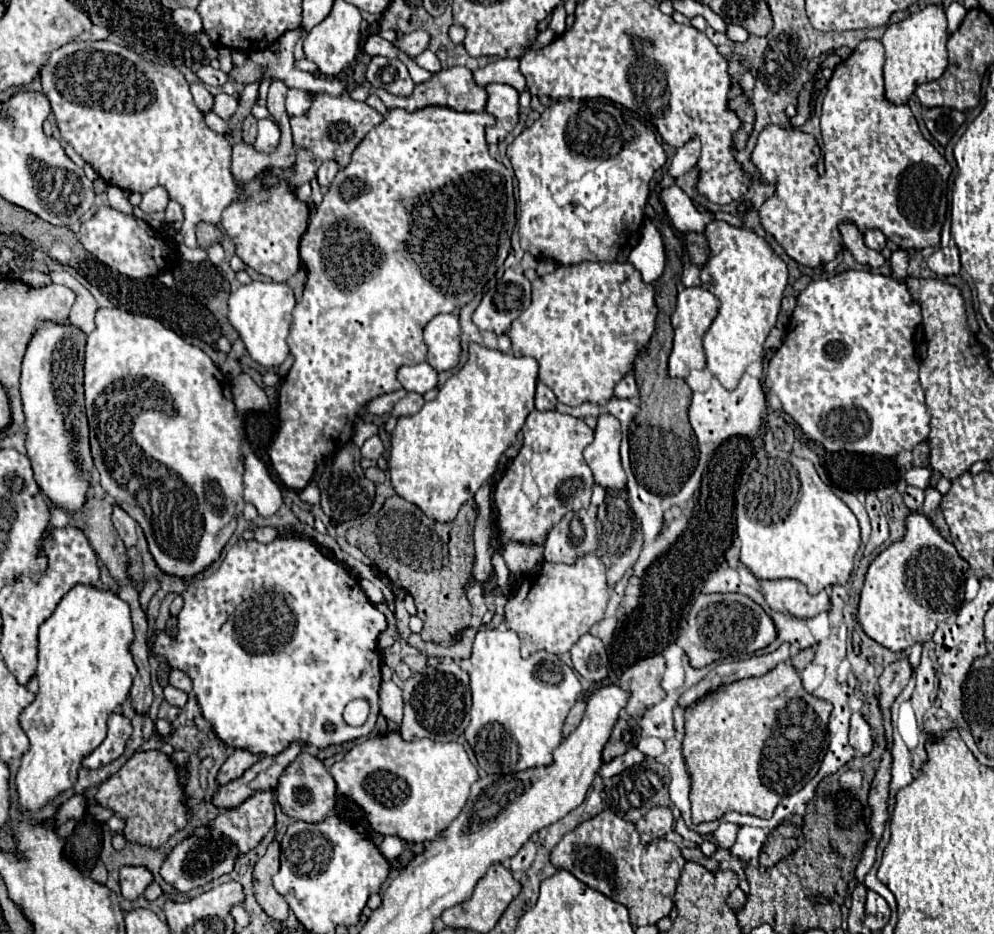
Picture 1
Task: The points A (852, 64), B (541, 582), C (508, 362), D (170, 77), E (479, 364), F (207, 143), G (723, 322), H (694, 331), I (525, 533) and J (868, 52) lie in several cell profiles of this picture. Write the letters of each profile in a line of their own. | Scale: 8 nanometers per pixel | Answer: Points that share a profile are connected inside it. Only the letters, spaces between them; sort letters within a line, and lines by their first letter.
A J
B
C E
D F
G
H
I

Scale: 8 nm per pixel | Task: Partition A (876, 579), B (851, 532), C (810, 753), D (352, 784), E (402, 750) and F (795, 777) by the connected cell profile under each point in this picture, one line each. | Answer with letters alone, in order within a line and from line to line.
A
B
C F
D E

